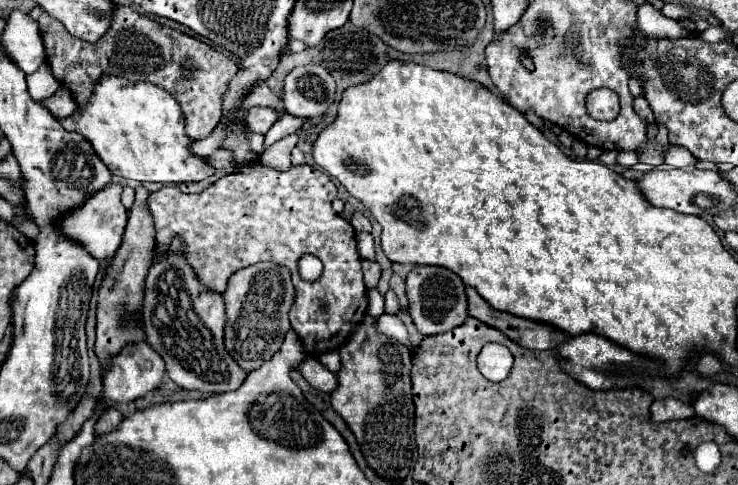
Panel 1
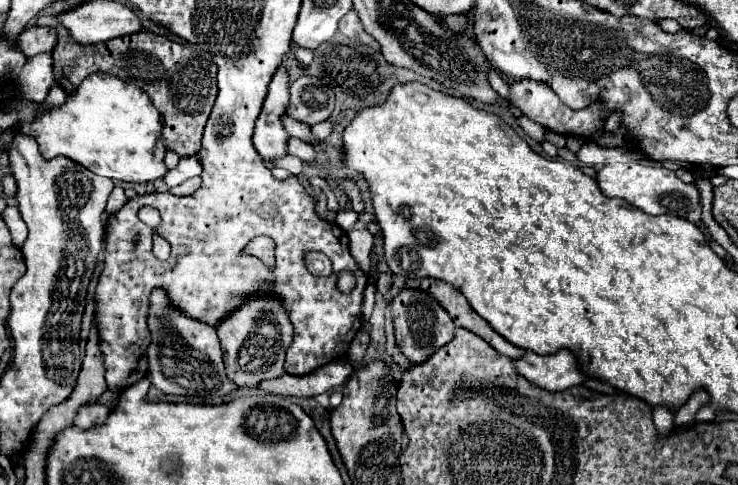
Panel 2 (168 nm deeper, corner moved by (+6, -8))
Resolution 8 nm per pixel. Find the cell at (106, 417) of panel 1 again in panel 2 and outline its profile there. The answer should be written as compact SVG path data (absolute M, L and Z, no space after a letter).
M102 404L84 406L84 410L80 410L76 414L76 426L82 430L88 430L88 428L104 424L108 420L108 416L110 416L110 408L102 406Z

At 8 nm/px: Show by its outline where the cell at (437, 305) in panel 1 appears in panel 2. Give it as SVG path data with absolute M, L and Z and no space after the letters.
M402 288L398 296L392 302L392 316L394 316L394 330L396 330L396 342L400 344L400 350L408 358L410 364L424 362L430 354L434 354L440 346L450 342L454 338L454 322L450 314L428 294L418 288Z

